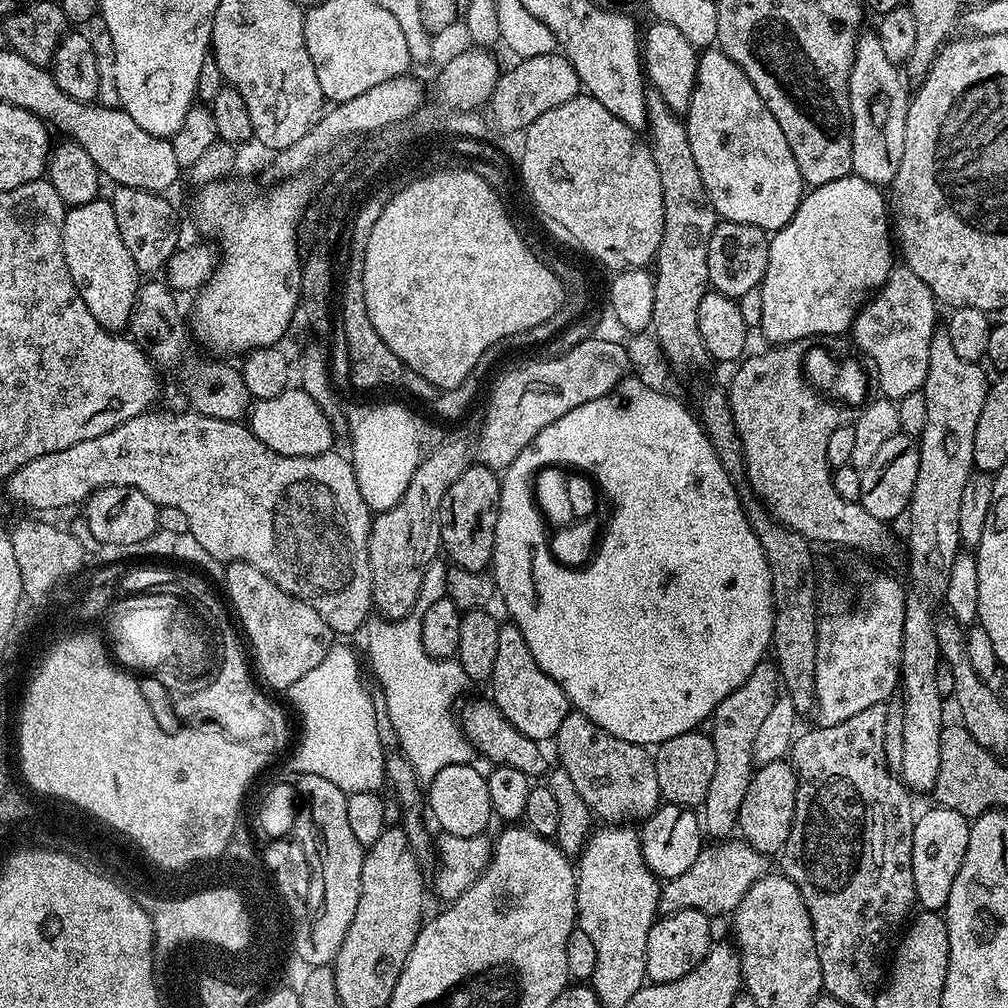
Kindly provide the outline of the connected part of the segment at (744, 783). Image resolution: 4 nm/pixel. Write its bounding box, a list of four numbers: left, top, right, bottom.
[702,658,782,838]

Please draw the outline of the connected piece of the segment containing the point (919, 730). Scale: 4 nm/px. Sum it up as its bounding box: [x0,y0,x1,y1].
[898,330,990,793]

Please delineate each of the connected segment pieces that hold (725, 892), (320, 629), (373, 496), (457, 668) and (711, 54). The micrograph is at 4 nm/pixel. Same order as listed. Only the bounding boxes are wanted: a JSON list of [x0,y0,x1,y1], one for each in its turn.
[[657,838,769,916],[224,560,334,690],[345,404,439,514],[366,610,474,782],[686,46,806,234]]

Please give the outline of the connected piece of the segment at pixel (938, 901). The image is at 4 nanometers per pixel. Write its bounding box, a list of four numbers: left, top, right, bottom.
[912,806,970,913]

